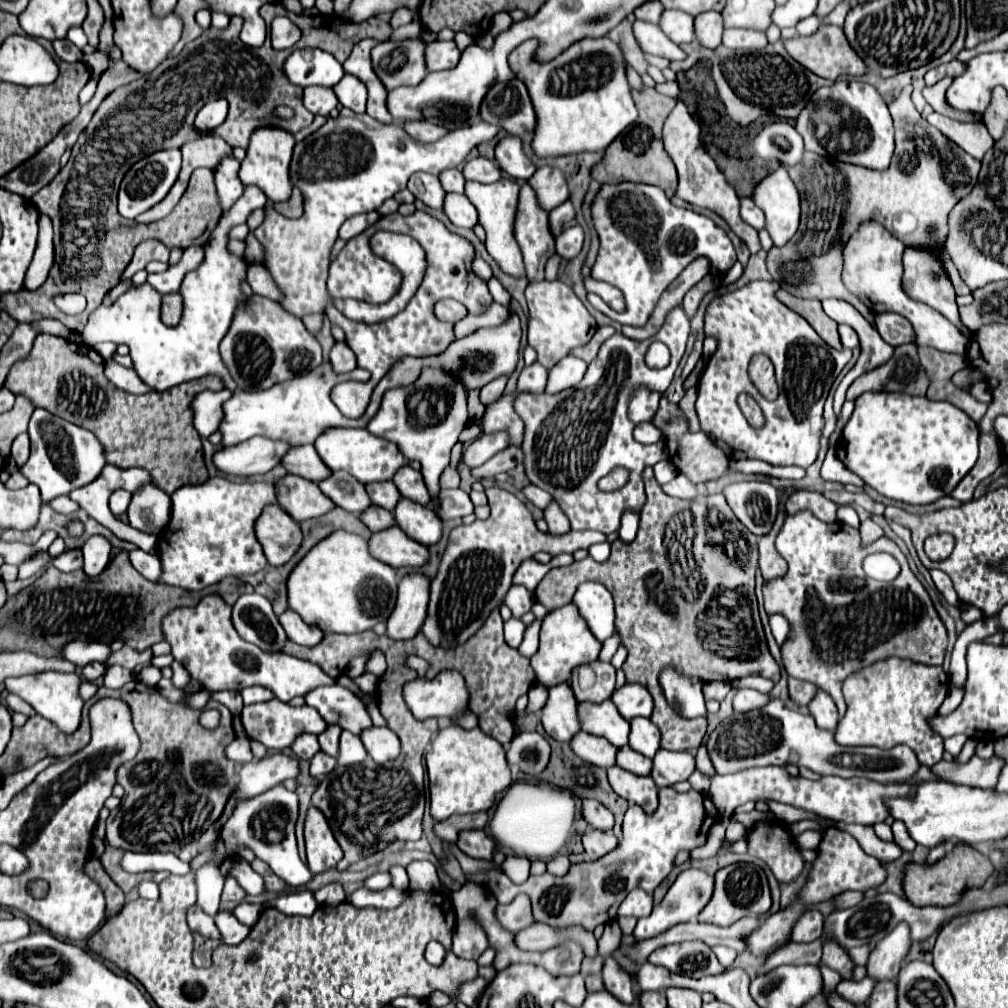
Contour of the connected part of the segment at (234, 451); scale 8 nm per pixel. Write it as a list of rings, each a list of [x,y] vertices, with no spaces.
[[[252,437],[246,443],[224,447],[212,455],[216,469],[234,477],[252,477],[266,473],[280,463],[290,449],[290,443],[272,441],[266,437]]]

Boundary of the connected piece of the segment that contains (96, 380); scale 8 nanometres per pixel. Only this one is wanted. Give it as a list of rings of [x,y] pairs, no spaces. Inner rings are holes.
[[[38,335],[32,353],[26,361],[16,361],[8,373],[6,387],[12,393],[22,393],[32,399],[34,407],[44,407],[66,421],[76,423],[92,431],[102,447],[108,463],[122,469],[140,467],[146,469],[152,481],[172,495],[182,485],[200,485],[208,479],[208,471],[202,461],[200,435],[192,425],[190,401],[196,393],[210,389],[220,391],[224,383],[220,377],[208,375],[168,391],[150,391],[150,395],[128,395],[108,383],[104,377],[104,359],[88,345],[76,345],[68,339],[54,335]],[[70,379],[78,379],[76,385],[76,409],[60,409],[62,387]]]

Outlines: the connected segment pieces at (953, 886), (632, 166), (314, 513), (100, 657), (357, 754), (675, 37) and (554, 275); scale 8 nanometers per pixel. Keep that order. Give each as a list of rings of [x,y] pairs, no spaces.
[[[956,843],[954,849],[938,859],[934,865],[928,863],[908,863],[904,871],[904,893],[906,899],[918,907],[924,905],[952,905],[960,899],[960,893],[968,887],[980,887],[994,873],[994,865],[986,855],[976,851],[974,847],[964,847],[964,843]]]
[[[646,85],[642,87],[642,91],[632,89],[632,97],[638,107],[638,119],[610,143],[610,147],[604,153],[604,159],[596,163],[596,167],[592,167],[592,177],[598,183],[622,183],[622,181],[648,183],[664,189],[666,195],[672,197],[678,179],[676,179],[676,167],[662,145],[662,123],[676,105],[676,99],[660,95]]]
[[[298,475],[276,479],[276,499],[280,507],[296,521],[320,517],[334,507],[334,503],[318,489],[316,483],[300,479]]]
[[[74,641],[68,643],[64,649],[64,657],[80,667],[92,663],[92,661],[106,661],[108,655],[112,653],[110,645],[106,643],[96,643],[96,641]]]
[[[342,731],[340,735],[340,751],[338,751],[338,765],[352,765],[366,759],[366,749],[360,737],[352,735],[350,731]]]
[[[664,9],[664,15],[660,17],[660,29],[670,37],[676,45],[680,43],[690,43],[694,39],[694,17],[682,11],[674,9]]]
[[[554,254],[548,259],[545,265],[545,279],[548,281],[554,281],[558,278],[558,268],[561,262],[561,257]]]

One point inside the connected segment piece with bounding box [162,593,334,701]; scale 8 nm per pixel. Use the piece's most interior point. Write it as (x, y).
(203, 639)

